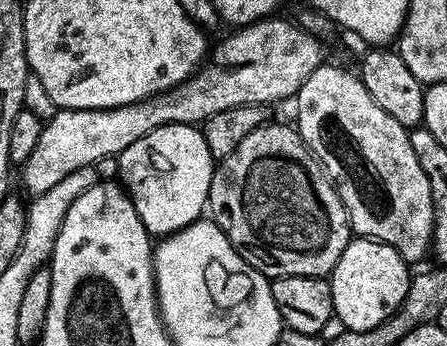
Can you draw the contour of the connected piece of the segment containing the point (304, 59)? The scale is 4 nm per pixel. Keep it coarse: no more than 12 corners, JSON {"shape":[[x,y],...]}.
{"shape":[[292,19],[230,31],[170,92],[57,110],[28,195],[164,124],[292,101],[326,45]]}

